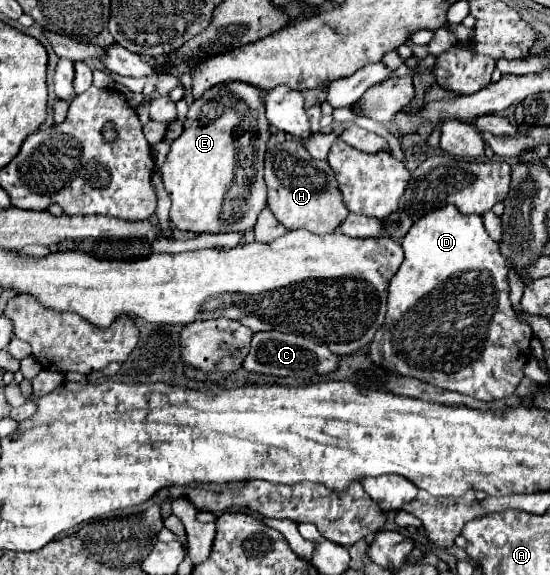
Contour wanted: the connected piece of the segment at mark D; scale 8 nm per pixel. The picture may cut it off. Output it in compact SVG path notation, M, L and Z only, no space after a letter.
M446 205L414 223L402 239L402 249L406 259L390 279L386 319L368 345L368 359L398 375L404 373L406 377L480 401L496 401L512 395L524 379L524 365L532 357L532 329L520 323L512 309L508 267L504 257L500 257L498 243L486 233L482 217L462 217L460 211Z

